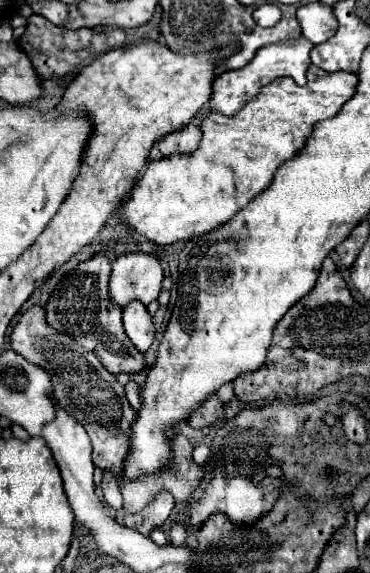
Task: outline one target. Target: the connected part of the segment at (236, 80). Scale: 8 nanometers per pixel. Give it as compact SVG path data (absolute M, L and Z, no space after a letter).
M303 36L299 40L285 40L285 44L269 44L265 48L261 48L255 58L239 68L239 70L227 70L221 72L215 80L213 80L213 94L209 98L209 102L201 108L201 112L193 118L195 124L201 124L201 120L205 120L207 112L221 112L223 116L233 116L237 114L247 102L251 102L263 86L267 86L269 82L273 82L275 78L281 76L291 76L299 86L305 84L305 72L311 64L309 52L311 52L313 44L309 44L309 40L305 40Z

